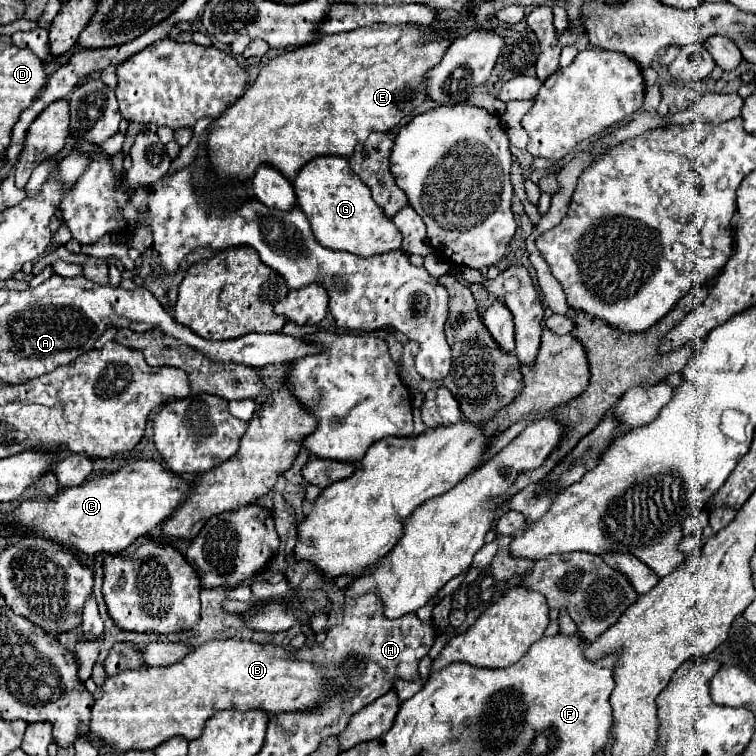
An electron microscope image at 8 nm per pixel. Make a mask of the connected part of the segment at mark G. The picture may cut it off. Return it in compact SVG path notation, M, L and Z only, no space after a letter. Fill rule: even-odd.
M316 157L294 181L298 207L306 213L320 245L336 251L348 251L358 257L370 257L402 249L402 237L392 219L374 203L370 189L352 173L344 157Z

